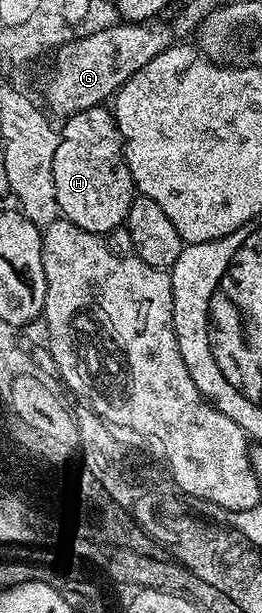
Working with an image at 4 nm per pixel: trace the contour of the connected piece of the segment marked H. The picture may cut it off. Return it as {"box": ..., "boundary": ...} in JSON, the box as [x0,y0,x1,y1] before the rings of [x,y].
{"box":[52,106,136,234],"boundary":[[[99,106],[80,110],[74,116],[65,117],[58,134],[56,158],[52,158],[52,178],[56,182],[56,202],[58,211],[80,230],[105,234],[113,228],[121,228],[126,223],[126,215],[132,206],[136,189],[134,179],[128,170],[126,154],[122,150],[122,135],[114,121],[114,113],[109,107]]]}

